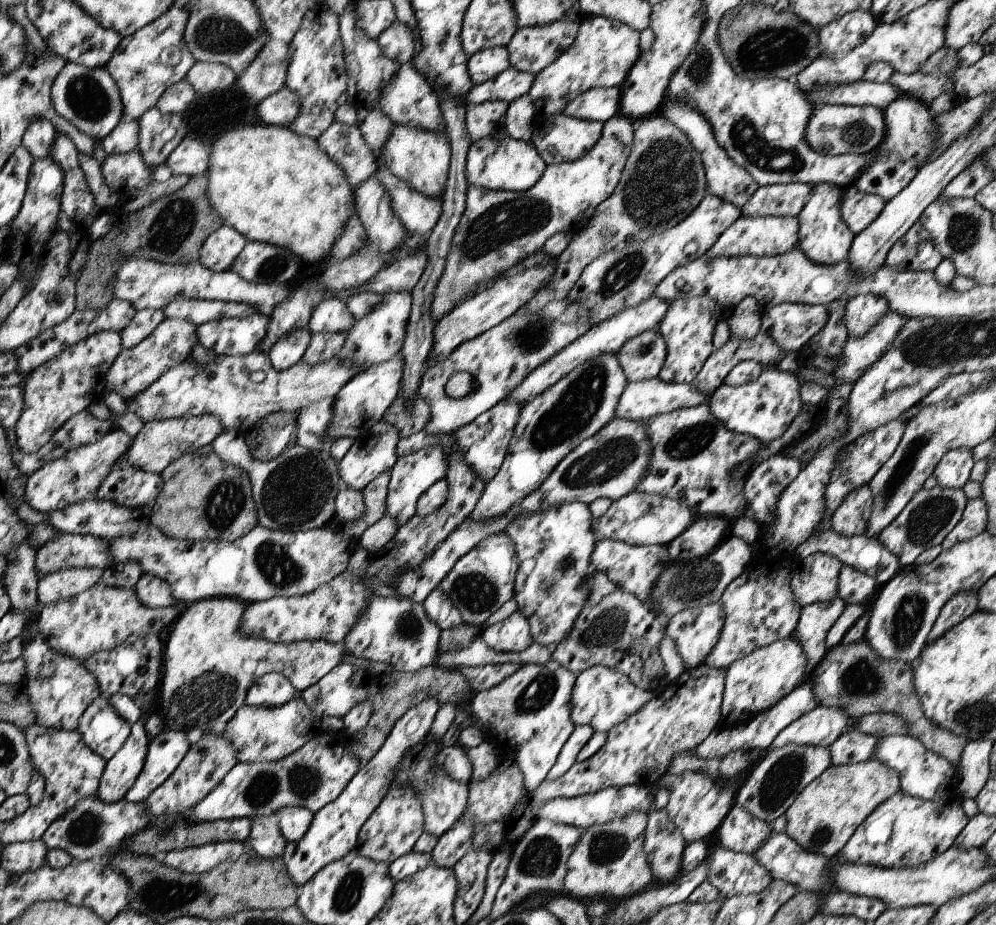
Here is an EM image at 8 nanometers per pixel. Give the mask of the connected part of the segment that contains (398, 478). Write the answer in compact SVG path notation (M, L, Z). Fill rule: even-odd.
M428 445L426 448L418 449L418 452L398 458L396 464L391 468L390 492L387 496L385 514L396 521L398 528L417 514L419 498L436 482L445 480L449 469L449 458L442 450L442 447Z

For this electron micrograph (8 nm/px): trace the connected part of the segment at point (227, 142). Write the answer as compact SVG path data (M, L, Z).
M266 125L260 126L242 126L238 130L232 130L226 136L220 138L220 142L216 142L212 146L212 152L209 156L209 167L207 168L207 177L211 179L208 185L208 196L211 199L211 205L215 207L222 216L226 225L235 227L240 234L246 236L248 242L260 241L272 243L274 246L284 247L294 251L294 254L300 259L304 259L306 265L320 264L326 258L331 257L331 250L335 248L335 242L344 234L347 229L347 222L351 221L353 211L356 210L353 203L355 202L355 188L351 185L350 179L347 177L346 171L332 158L327 151L319 145L317 139L313 139L304 135L296 134L287 126Z

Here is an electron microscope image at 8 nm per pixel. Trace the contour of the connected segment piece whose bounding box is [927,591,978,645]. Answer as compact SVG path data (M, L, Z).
M964 591L954 595L940 611L930 634L927 636L927 644L932 644L952 627L961 624L964 619L978 612L977 592Z

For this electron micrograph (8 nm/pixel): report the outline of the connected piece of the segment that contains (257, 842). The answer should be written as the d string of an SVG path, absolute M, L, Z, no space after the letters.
M256 817L252 820L248 845L265 859L282 859L287 845L275 817Z

